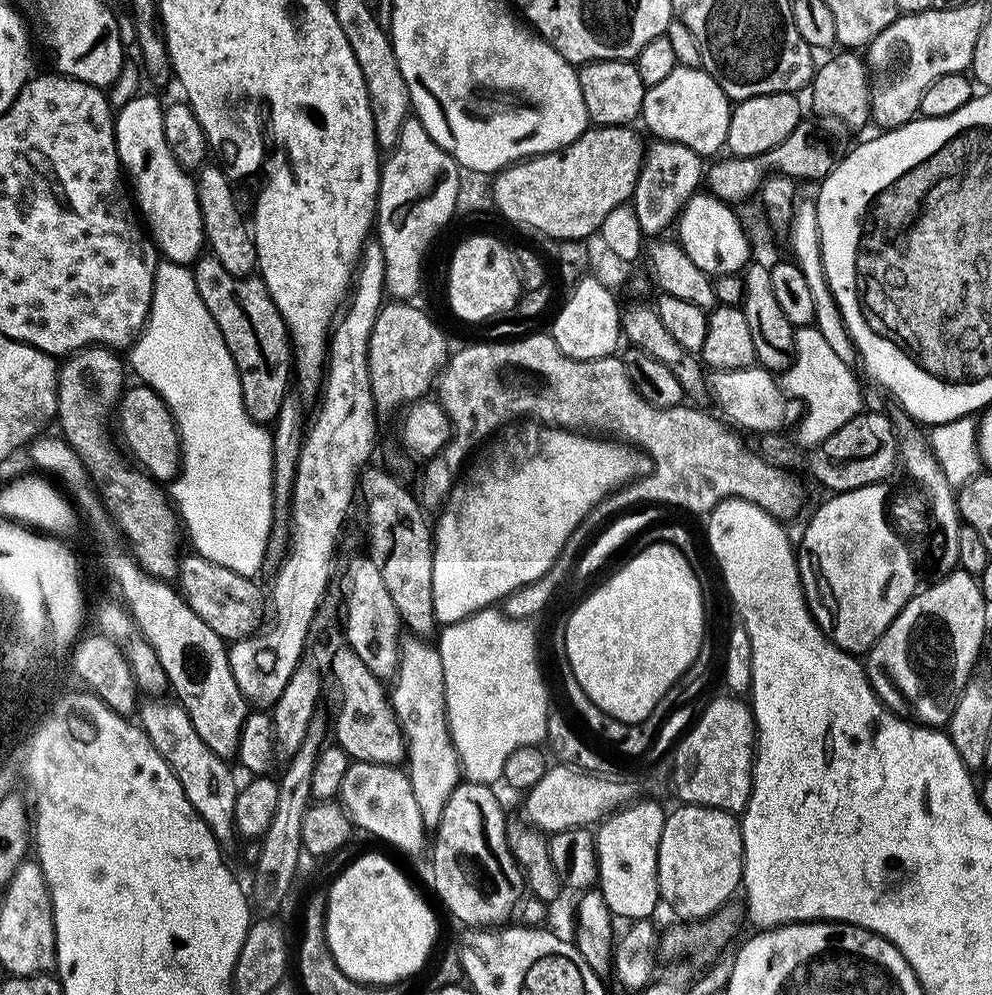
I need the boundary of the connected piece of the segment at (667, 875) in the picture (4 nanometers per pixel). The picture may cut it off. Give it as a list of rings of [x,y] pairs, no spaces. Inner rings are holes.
[[[697,804],[676,806],[664,818],[664,829],[658,846],[658,886],[660,899],[672,907],[672,912],[684,922],[707,920],[723,909],[732,895],[737,895],[744,878],[744,847],[739,819],[731,812],[703,808]]]

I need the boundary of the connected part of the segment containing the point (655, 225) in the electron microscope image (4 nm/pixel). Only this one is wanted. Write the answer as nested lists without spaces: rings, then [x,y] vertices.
[[[653,139],[644,153],[644,165],[640,167],[638,182],[632,191],[630,206],[638,218],[638,226],[645,237],[652,238],[677,223],[686,201],[701,187],[705,179],[705,161],[690,146],[678,142]]]

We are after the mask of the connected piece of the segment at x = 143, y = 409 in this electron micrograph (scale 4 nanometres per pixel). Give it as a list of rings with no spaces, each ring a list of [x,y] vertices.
[[[128,390],[123,393],[114,412],[114,424],[115,427],[116,424],[120,427],[120,436],[124,439],[123,447],[126,452],[128,447],[127,455],[153,480],[171,482],[180,471],[180,437],[176,434],[176,423],[157,392],[142,391],[144,392]]]

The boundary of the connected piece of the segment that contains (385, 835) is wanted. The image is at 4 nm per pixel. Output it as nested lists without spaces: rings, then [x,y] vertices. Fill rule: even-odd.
[[[370,762],[349,763],[346,778],[338,797],[347,817],[357,829],[369,832],[388,844],[393,844],[400,852],[416,856],[425,851],[424,835],[426,829],[422,814],[418,814],[418,802],[414,802],[414,790],[410,778],[403,767],[391,764],[371,764]]]

